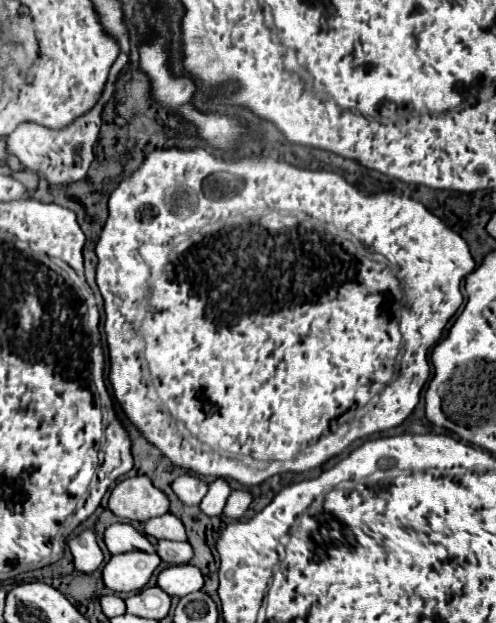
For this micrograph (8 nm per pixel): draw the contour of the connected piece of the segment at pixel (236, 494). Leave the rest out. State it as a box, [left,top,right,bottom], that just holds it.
[222,490,254,520]

